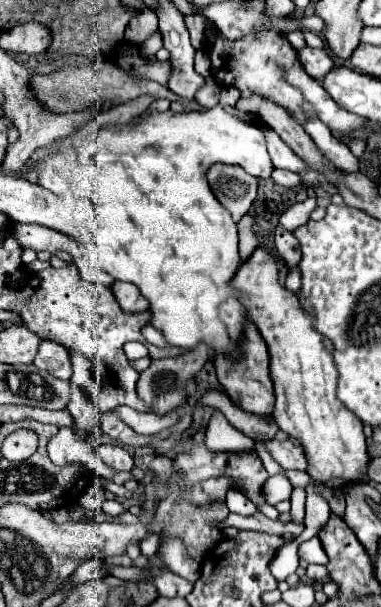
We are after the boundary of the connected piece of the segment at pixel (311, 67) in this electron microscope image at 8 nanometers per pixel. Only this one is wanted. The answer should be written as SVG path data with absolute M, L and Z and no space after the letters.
M305 45L303 49L297 49L297 59L303 65L305 73L315 77L317 81L321 81L321 77L325 77L325 73L335 67L327 49L311 49Z

